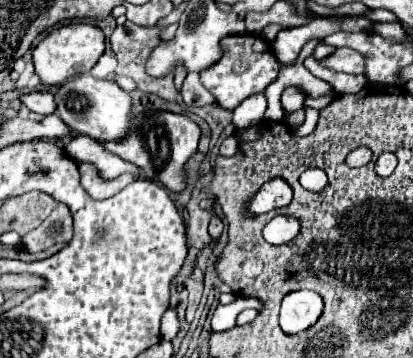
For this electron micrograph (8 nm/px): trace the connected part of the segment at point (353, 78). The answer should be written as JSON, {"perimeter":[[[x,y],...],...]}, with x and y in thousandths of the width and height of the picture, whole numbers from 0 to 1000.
{"perimeter":[[[743,159],[743,165],[734,170],[734,182],[738,182],[763,215],[792,226],[816,265],[864,260],[864,254],[874,254],[874,243],[889,232],[889,221],[884,221],[879,209],[835,209],[835,204],[801,198],[801,193],[772,182],[772,170],[768,170],[763,159]]]}

